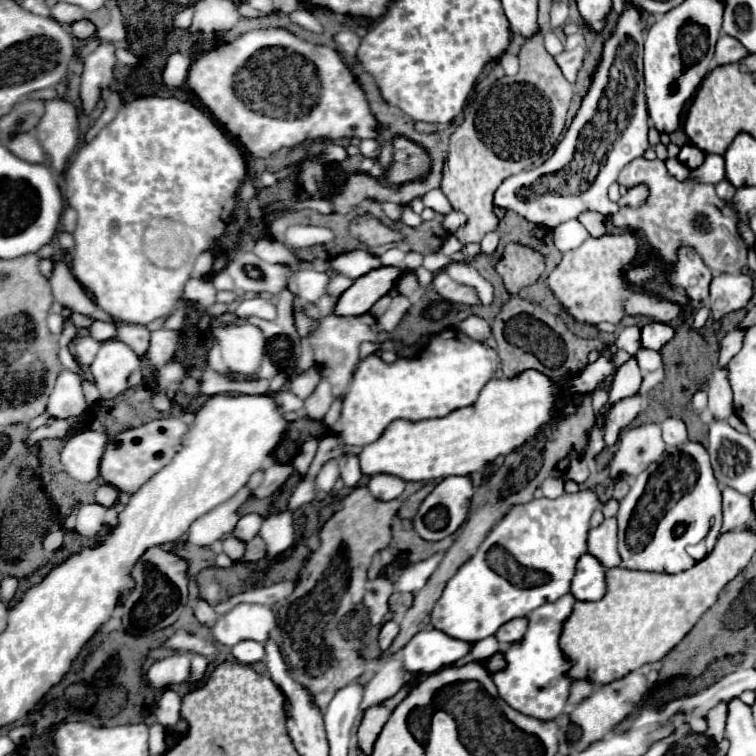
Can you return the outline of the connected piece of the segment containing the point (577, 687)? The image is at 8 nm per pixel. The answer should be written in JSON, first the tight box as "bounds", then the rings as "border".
{"bounds":[567,679,593,705],"border":[[[585,679],[573,681],[571,687],[569,687],[569,699],[567,699],[567,703],[569,703],[569,705],[577,705],[577,703],[581,703],[585,697],[589,697],[591,691],[593,691],[593,685],[591,685],[589,681],[585,681]]]}

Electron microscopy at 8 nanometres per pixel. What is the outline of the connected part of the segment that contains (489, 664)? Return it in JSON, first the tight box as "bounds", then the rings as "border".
{"bounds":[481,651,507,675],"border":[[[497,651],[495,655],[491,655],[491,657],[483,659],[483,661],[481,661],[481,665],[487,669],[487,673],[489,673],[489,675],[493,675],[493,673],[497,673],[497,671],[503,671],[503,669],[507,667],[507,661],[505,661],[503,653],[501,653],[501,651]]]}

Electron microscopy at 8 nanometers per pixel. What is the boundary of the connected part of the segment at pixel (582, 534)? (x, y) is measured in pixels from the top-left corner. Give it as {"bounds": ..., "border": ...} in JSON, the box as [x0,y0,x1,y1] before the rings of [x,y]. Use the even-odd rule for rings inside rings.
{"bounds":[431,489,599,643],"border":[[[589,489],[565,493],[557,499],[543,497],[513,505],[485,537],[479,551],[447,581],[431,613],[431,625],[449,637],[477,643],[495,635],[503,623],[525,617],[533,609],[569,593],[575,563],[587,551],[589,517],[599,505],[599,497]],[[493,549],[505,549],[509,557],[497,561],[491,557]]]}

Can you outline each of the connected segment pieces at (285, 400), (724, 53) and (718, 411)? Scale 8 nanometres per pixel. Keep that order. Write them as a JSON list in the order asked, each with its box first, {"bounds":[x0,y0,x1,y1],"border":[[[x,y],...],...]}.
[{"bounds":[279,389,303,413],"border":[[[283,389],[279,393],[279,401],[281,401],[283,411],[297,411],[299,413],[303,409],[303,401],[297,395],[293,395],[289,389]]]},{"bounds":[715,35,749,65],"border":[[[721,35],[717,41],[717,49],[715,49],[715,63],[717,65],[727,65],[727,63],[737,63],[739,59],[747,57],[749,51],[735,39],[729,35]]]},{"bounds":[707,369,733,421],"border":[[[715,369],[713,377],[709,379],[707,385],[707,397],[709,397],[709,413],[713,419],[721,421],[727,419],[733,413],[733,399],[731,399],[731,389],[729,389],[729,381],[727,381],[727,373],[725,369]]]}]

